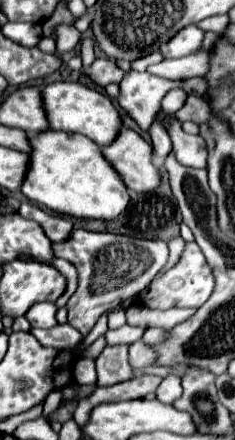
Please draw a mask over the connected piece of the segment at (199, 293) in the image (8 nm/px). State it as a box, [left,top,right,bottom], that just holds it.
[138,243,214,311]

